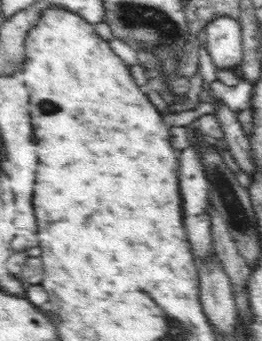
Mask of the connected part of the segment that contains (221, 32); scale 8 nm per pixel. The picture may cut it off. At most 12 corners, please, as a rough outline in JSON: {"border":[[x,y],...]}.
{"border":[[217,17],[204,27],[216,69],[243,57],[238,19]]}

